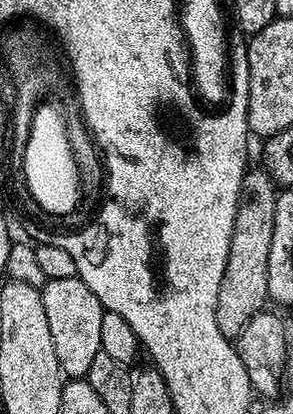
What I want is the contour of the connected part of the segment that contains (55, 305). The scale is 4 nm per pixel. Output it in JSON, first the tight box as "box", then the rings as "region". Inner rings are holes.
{"box":[40,276,106,379],"region":[[[78,276],[45,280],[40,294],[42,307],[46,307],[46,319],[50,322],[50,335],[54,338],[54,355],[58,355],[60,370],[68,379],[87,378],[94,363],[94,355],[101,352],[101,324],[106,312],[103,303]]]}

